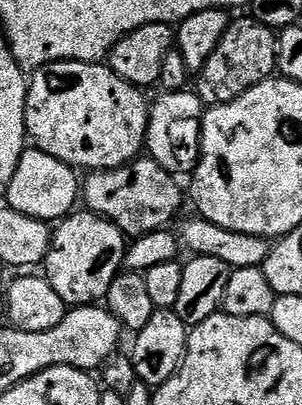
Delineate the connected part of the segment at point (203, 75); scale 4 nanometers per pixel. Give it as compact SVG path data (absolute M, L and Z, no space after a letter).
M233 18L228 24L222 41L218 41L218 49L210 53L206 65L195 76L194 92L202 103L208 107L216 107L219 103L229 103L242 93L254 89L254 85L273 78L278 71L276 37L277 32L273 28L262 25L256 19Z

